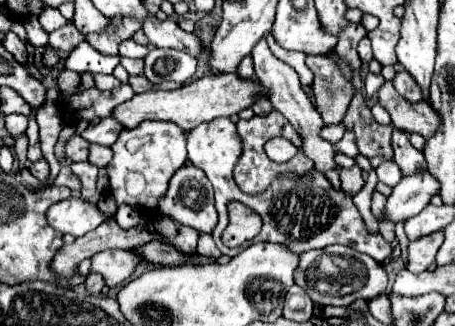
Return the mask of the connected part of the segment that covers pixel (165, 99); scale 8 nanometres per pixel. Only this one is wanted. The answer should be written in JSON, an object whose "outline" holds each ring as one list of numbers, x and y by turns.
{"outline":[[210,74,210,76,198,78,190,84,184,84,182,88,176,88,176,90,168,90,168,92,154,90,154,92,134,94,132,100,124,102,122,106,118,106,114,110,112,118,116,118,124,128,136,128,144,120,166,120,166,122,174,122,184,132,190,132,192,128,196,128,202,122,238,114,240,110,252,106,254,98,258,94,266,94,266,88,262,88,262,84,258,80,242,82,236,74]]}

